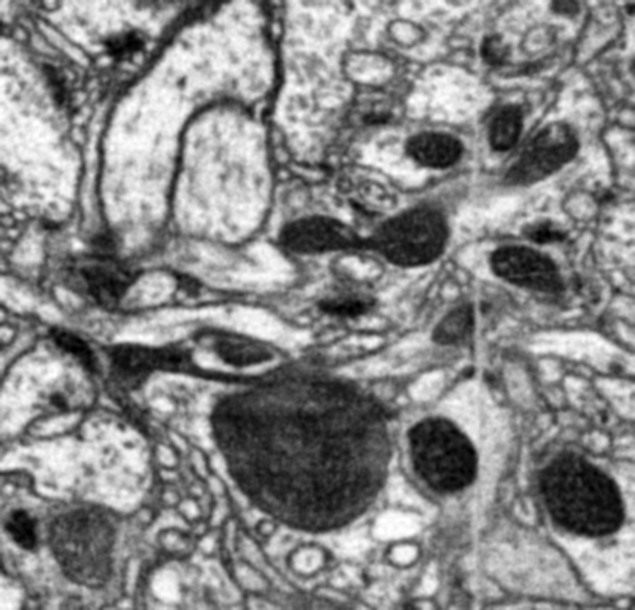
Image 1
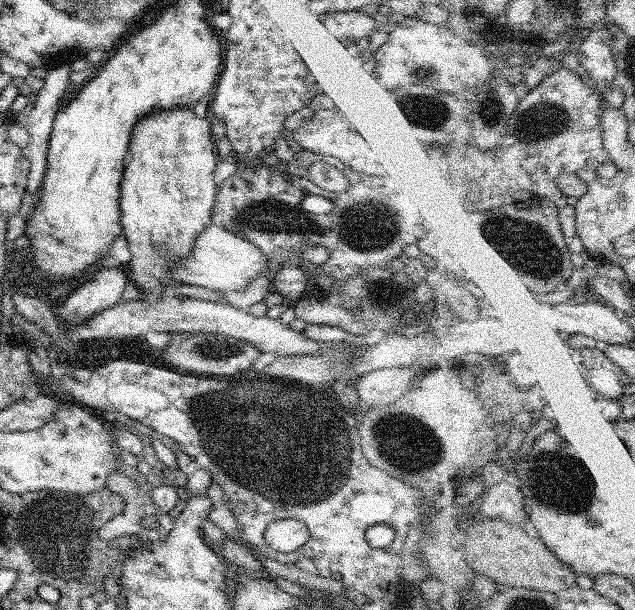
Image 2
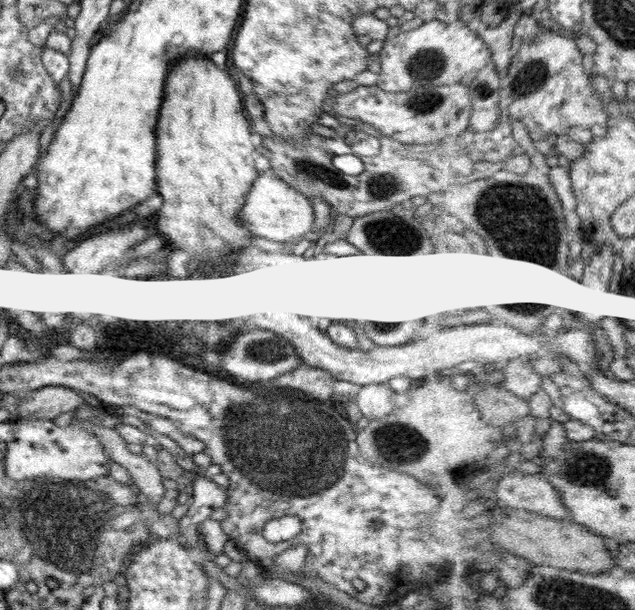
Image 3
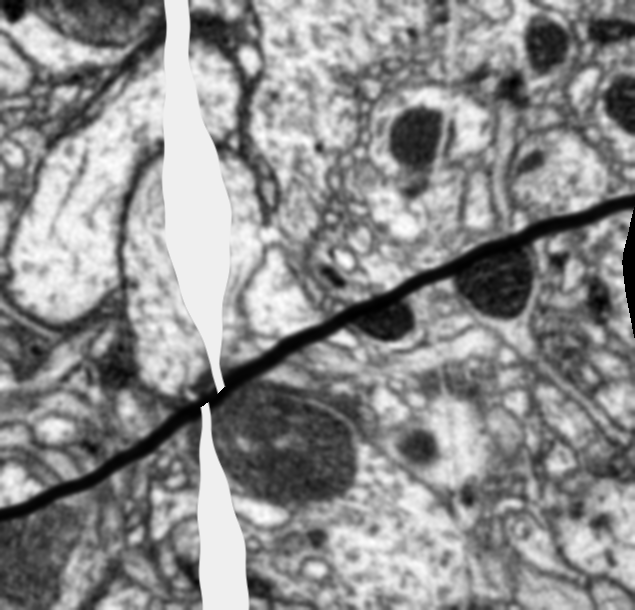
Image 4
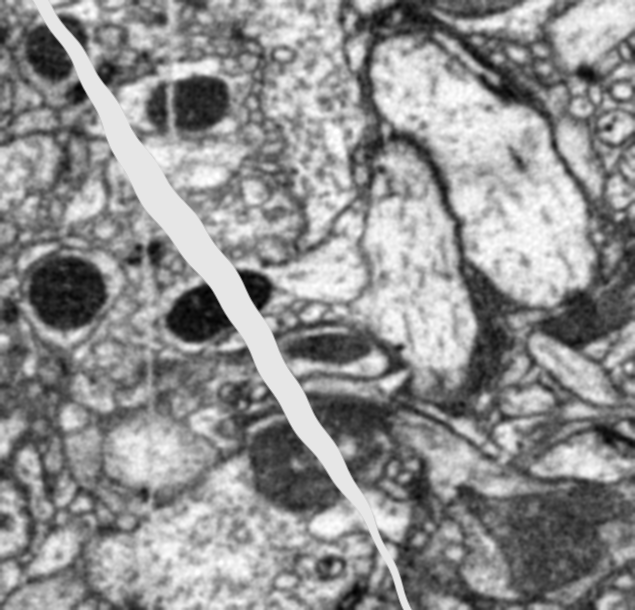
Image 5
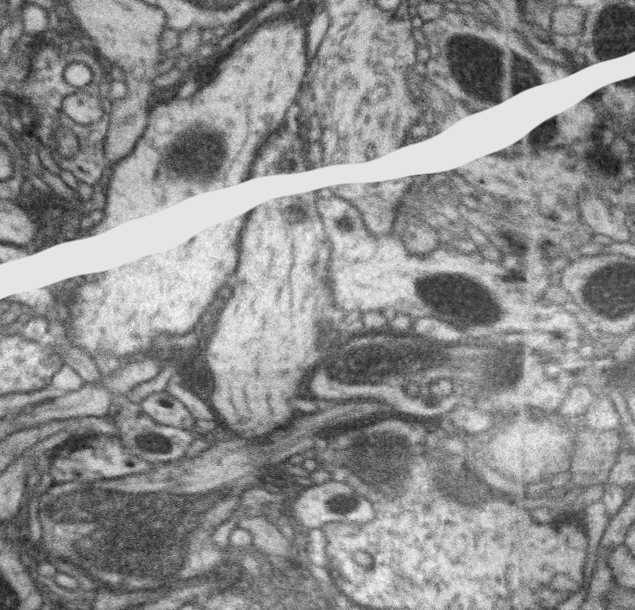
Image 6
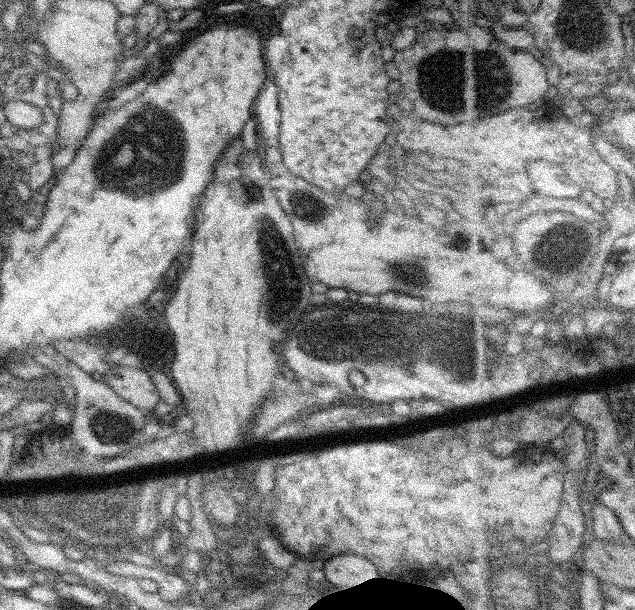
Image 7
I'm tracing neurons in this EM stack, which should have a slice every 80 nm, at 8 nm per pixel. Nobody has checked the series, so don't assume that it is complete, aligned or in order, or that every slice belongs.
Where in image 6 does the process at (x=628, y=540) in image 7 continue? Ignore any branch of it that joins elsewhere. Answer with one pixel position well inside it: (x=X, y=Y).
(x=629, y=573)

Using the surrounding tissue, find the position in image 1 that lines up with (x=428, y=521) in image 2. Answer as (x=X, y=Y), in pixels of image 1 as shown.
(x=457, y=537)

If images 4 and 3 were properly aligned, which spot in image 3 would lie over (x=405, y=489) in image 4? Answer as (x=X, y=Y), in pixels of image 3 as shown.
(x=385, y=476)

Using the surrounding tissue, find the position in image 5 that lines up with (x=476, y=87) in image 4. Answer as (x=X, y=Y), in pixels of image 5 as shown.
(x=141, y=67)

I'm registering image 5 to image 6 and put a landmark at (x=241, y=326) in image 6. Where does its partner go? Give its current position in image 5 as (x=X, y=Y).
(x=444, y=304)

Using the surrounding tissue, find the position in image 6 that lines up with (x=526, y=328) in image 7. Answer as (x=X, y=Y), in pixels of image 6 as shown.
(x=577, y=348)

